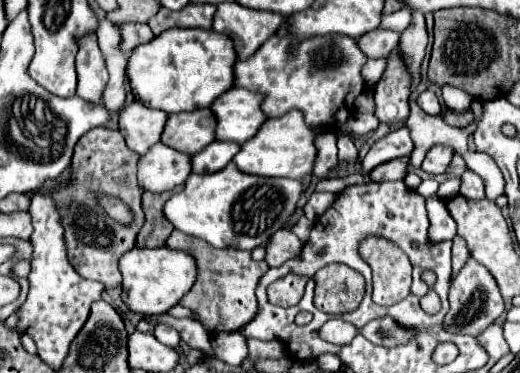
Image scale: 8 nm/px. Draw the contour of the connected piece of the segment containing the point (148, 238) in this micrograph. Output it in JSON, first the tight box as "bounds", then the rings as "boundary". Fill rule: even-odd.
{"bounds":[137,192,173,248],"boundary":[[[173,192],[165,194],[143,194],[143,210],[145,210],[145,224],[137,236],[139,248],[155,248],[163,246],[169,234],[173,232],[173,226],[169,226],[169,220],[163,216],[163,204],[173,196]]]}

